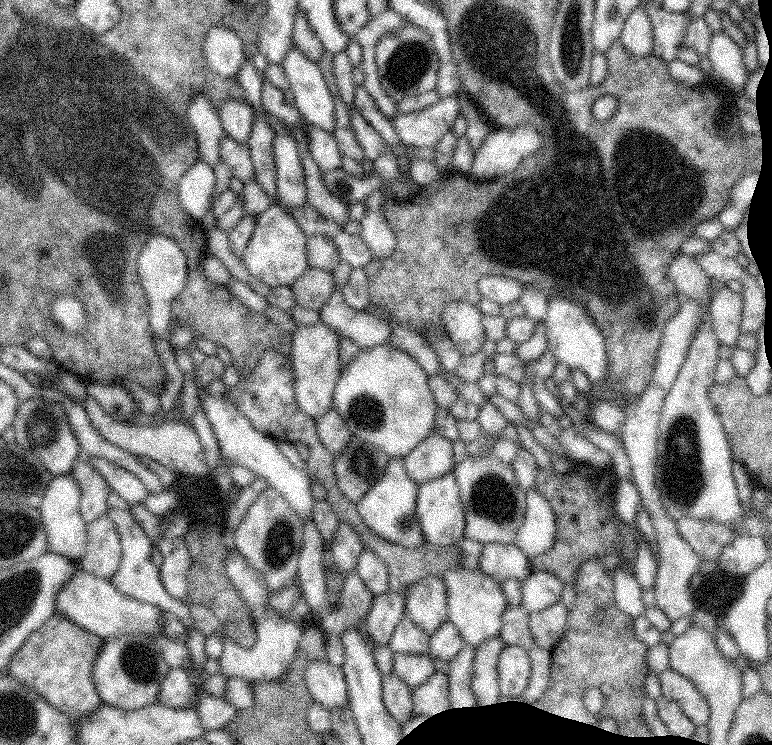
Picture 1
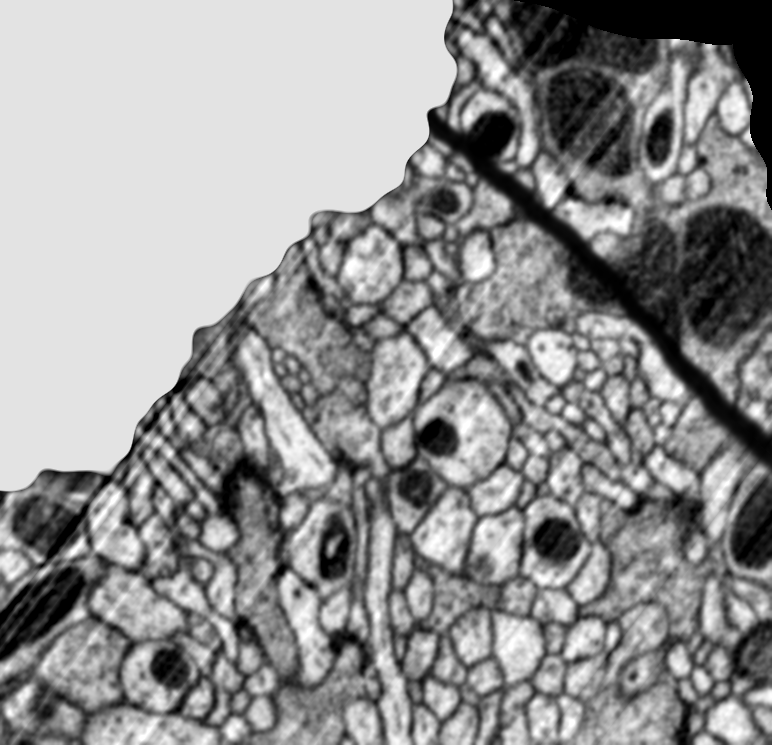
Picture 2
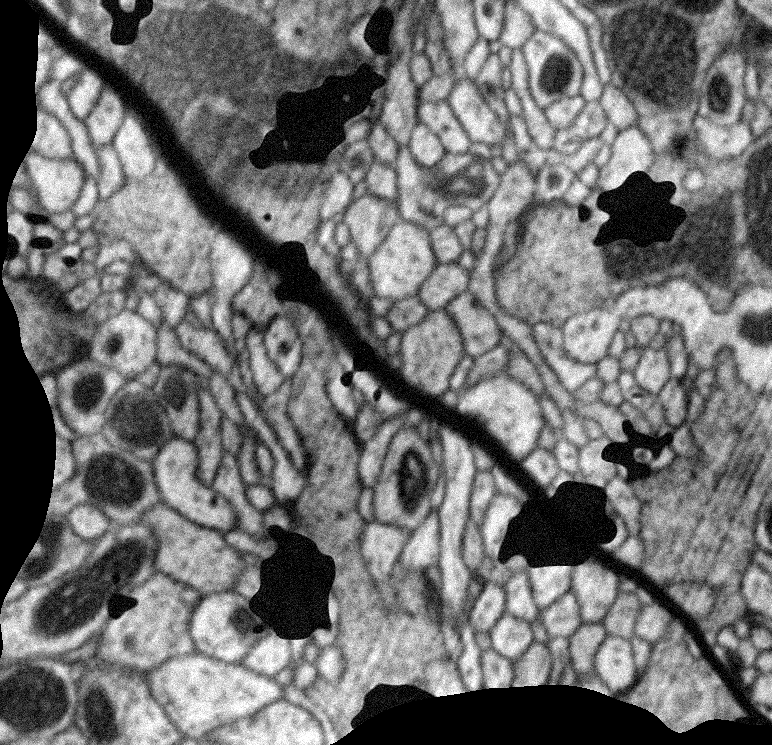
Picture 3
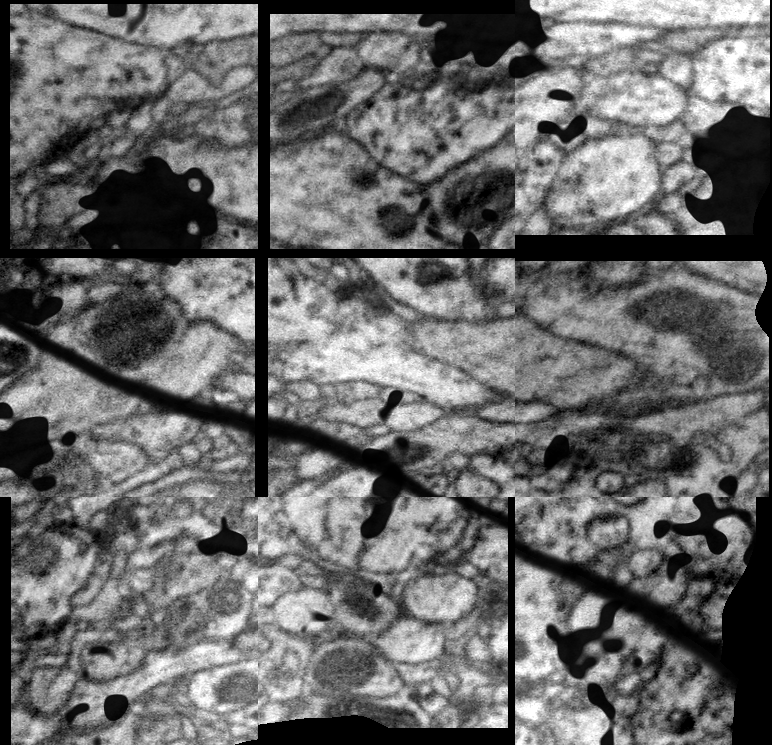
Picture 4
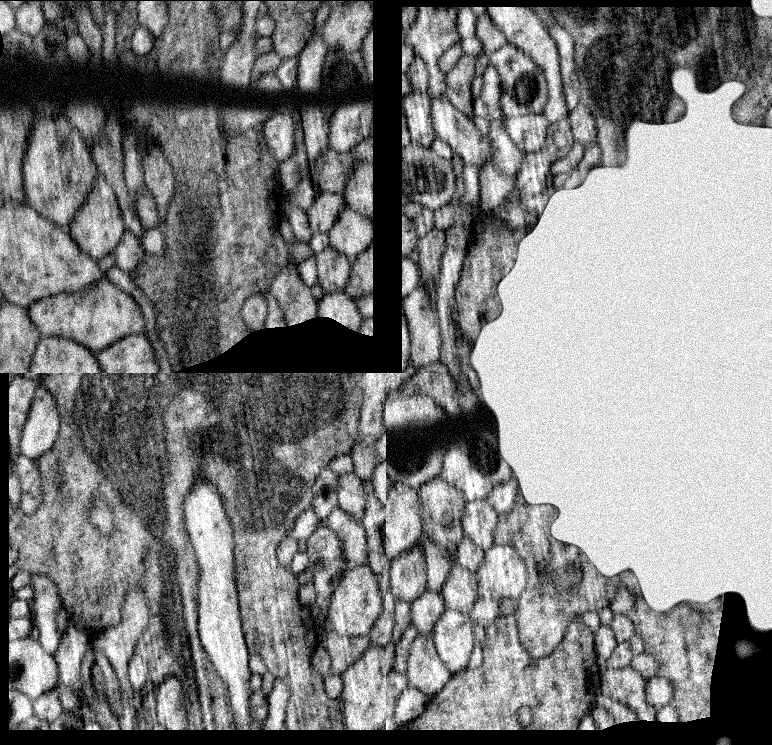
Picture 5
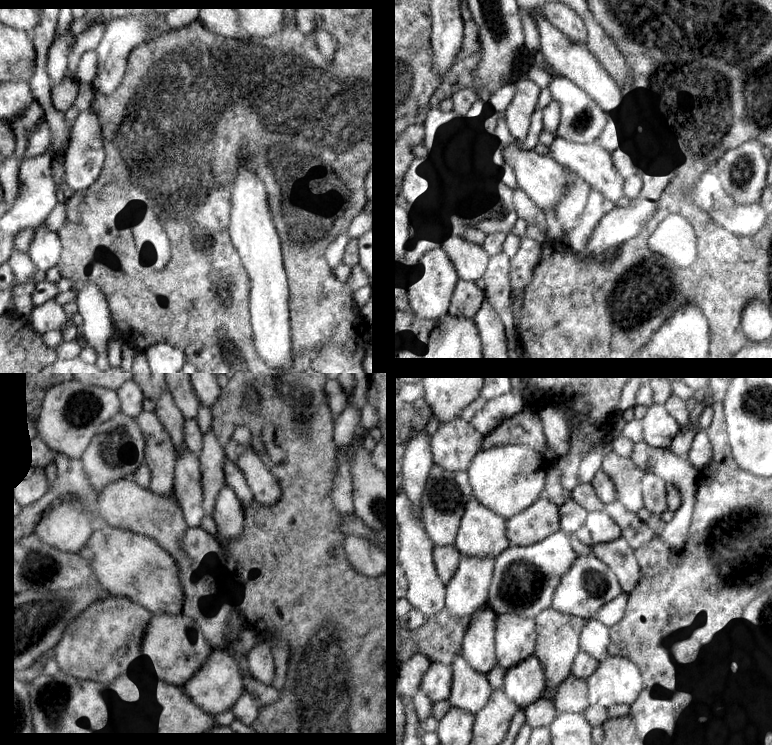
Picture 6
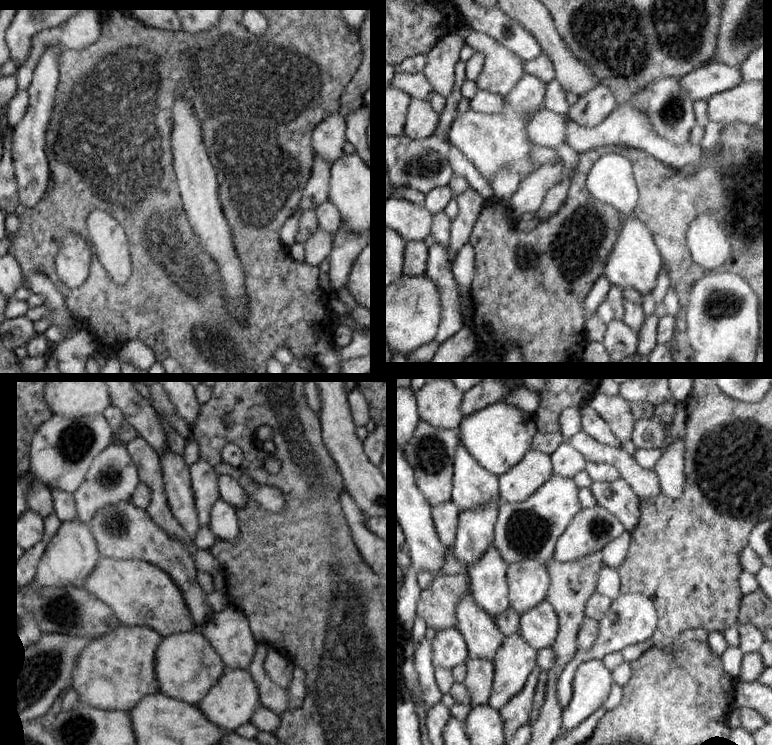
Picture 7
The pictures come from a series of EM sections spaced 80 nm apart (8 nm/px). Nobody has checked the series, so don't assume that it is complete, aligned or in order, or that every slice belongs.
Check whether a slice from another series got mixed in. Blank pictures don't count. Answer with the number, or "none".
4

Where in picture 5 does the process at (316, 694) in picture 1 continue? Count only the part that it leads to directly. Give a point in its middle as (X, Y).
(295, 299)

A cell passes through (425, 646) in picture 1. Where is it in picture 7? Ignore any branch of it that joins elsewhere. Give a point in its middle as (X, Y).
(489, 574)

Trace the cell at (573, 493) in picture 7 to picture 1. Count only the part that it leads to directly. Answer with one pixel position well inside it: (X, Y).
(440, 509)

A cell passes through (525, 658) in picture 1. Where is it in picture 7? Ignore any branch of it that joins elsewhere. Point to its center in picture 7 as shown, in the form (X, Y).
(592, 685)

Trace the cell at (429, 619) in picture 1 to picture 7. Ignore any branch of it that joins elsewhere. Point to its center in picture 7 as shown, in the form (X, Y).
(528, 582)

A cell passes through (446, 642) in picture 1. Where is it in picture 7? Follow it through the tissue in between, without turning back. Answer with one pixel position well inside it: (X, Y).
(540, 626)

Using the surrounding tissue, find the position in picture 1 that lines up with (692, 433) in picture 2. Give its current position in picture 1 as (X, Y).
(611, 391)

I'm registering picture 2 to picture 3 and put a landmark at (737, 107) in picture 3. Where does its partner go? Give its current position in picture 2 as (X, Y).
(678, 172)

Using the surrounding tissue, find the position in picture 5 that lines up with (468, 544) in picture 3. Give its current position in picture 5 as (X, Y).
(316, 142)

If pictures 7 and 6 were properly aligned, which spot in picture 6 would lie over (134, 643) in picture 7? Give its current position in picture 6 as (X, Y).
(116, 617)

